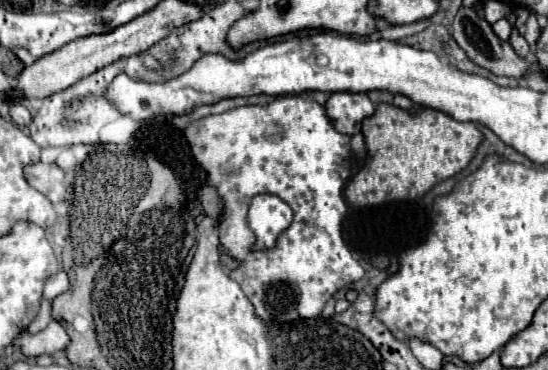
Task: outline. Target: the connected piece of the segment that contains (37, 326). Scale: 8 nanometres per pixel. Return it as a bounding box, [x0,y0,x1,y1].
[27,300,51,334]

